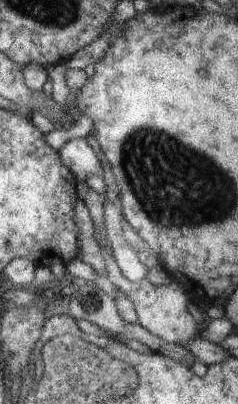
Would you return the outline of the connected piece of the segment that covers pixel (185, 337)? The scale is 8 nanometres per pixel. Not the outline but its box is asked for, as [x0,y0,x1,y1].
[101,247,201,344]

